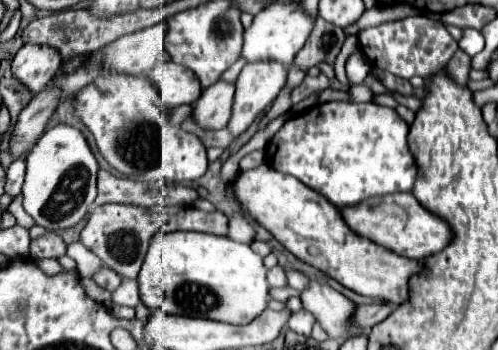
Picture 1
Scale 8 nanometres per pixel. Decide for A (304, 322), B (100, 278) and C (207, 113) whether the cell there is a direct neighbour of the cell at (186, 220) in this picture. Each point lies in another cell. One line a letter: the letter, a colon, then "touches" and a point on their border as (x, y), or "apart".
A: apart
B: touches (113, 270)
C: apart

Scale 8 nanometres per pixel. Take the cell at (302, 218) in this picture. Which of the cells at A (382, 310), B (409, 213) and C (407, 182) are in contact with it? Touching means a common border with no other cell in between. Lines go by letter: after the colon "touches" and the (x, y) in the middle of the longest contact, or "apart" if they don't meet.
A: touches (385, 299)
B: touches (372, 241)
C: touches (303, 183)

